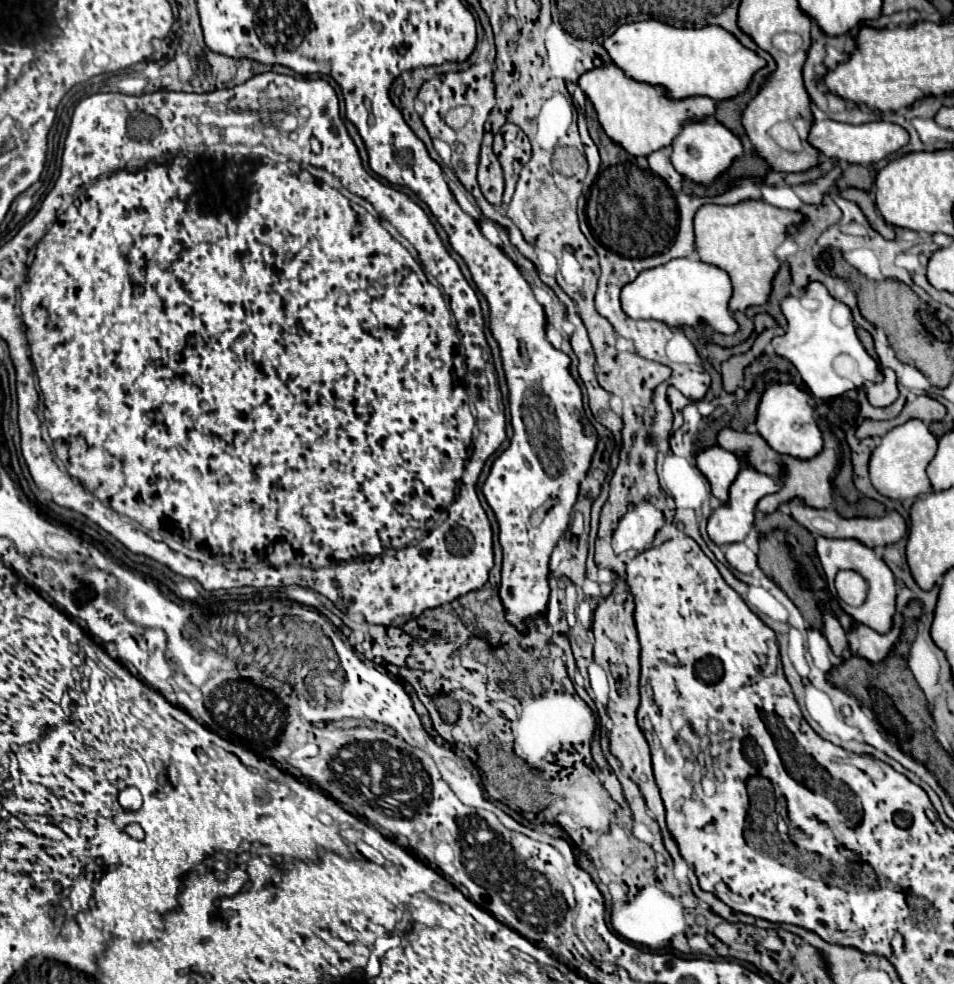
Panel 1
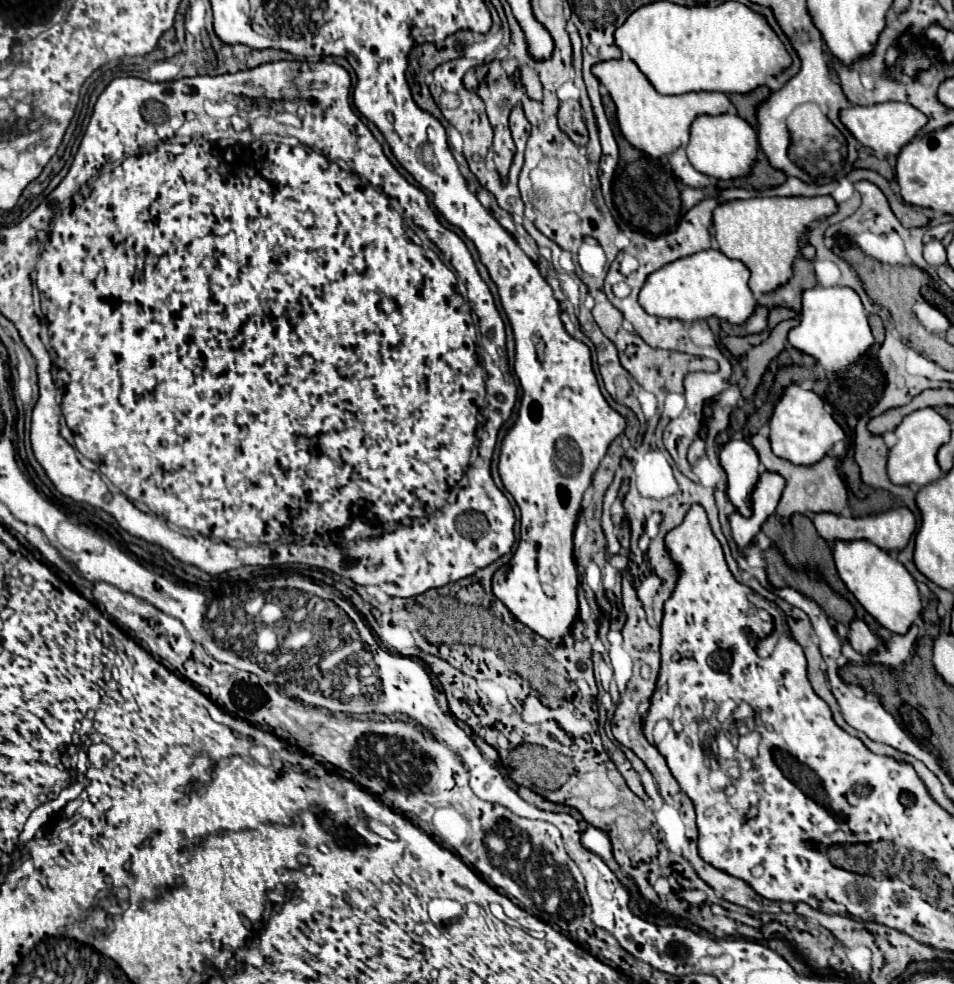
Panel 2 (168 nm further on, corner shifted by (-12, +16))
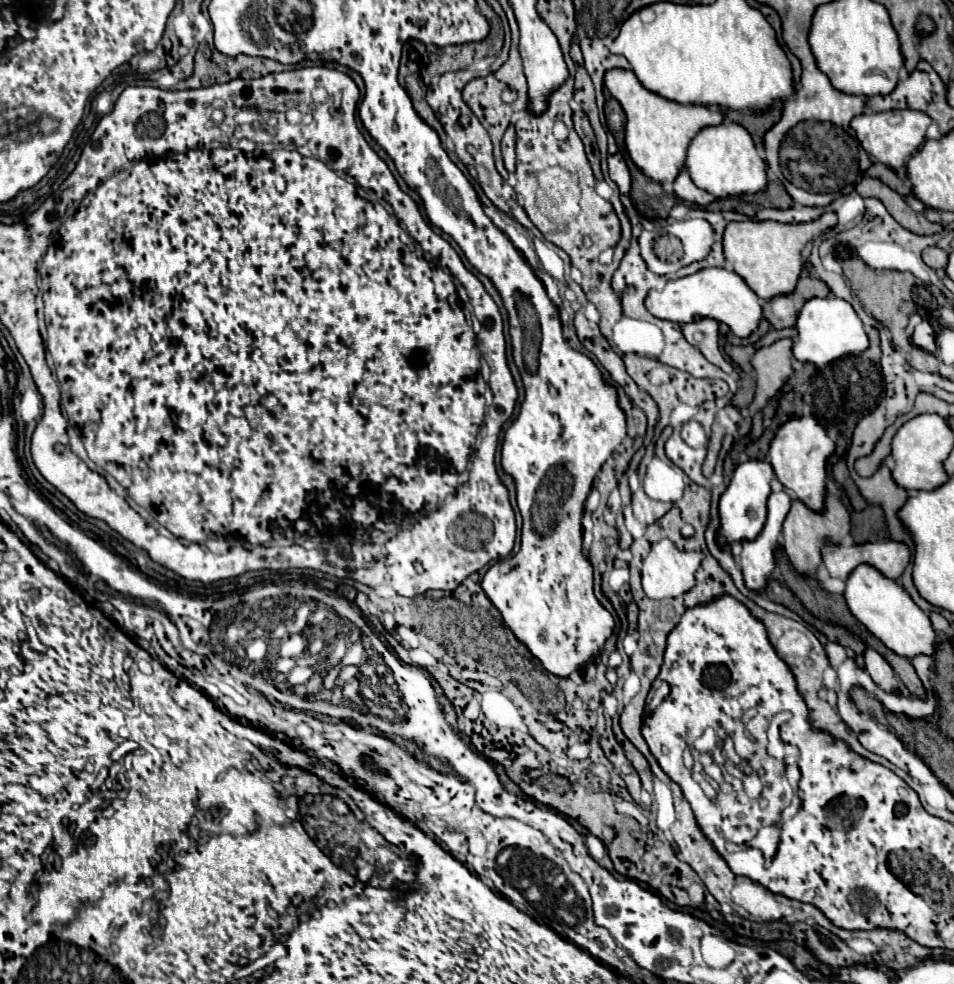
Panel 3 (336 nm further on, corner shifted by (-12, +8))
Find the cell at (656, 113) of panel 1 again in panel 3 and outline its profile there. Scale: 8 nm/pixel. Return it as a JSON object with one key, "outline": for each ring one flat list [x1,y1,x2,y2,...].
{"outline":[[608,70,604,84,610,94,622,104,626,112,626,148,632,162,652,180,664,184,674,182,686,162,686,150,690,140,706,126,722,124,724,116,712,112,706,106,684,106,672,100,666,100,650,90,646,90,632,70]]}

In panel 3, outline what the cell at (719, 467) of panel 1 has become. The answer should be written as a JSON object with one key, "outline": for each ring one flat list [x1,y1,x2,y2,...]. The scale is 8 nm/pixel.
{"outline":[[748,460,740,464,730,480,728,490,720,498,720,528,716,530,716,542,718,546,730,546,734,542,744,542,744,540,754,540,764,522,766,522,766,500,772,492,770,482,774,476,774,468,768,462,762,460]]}

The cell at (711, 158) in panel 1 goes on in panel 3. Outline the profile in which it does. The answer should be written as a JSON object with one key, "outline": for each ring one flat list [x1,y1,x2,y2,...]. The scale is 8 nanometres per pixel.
{"outline":[[722,122,720,126,700,130,698,136,690,142,686,170,698,188,710,192,718,200,742,194,756,194,768,186,766,162,758,156,752,136,734,122]]}

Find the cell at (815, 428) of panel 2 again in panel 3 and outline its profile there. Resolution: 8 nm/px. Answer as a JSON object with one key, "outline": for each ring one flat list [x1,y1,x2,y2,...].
{"outline":[[812,416,792,418,780,426,776,438,770,444,768,460,774,466,776,478,784,488,792,490,794,496,812,512,822,512,826,498,826,460,834,452,836,444,828,438,824,426,820,426]]}

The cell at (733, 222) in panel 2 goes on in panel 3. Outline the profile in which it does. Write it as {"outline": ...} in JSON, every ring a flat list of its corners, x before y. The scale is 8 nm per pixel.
{"outline":[[826,212,814,222,806,224,780,224,780,222,730,222,724,232,724,256,726,262,744,278,744,282,762,298,770,300,780,294,790,294,796,288,796,280,802,272,804,246,836,226,836,214]]}

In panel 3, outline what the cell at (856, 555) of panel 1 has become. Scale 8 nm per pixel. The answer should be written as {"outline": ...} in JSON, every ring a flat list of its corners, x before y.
{"outline":[[860,564,850,578,846,580,844,592,850,612,876,636,886,648,898,656,914,658,918,654,932,656,936,652,936,632,930,624,930,618,912,602,908,592,894,580,882,576,876,568]]}

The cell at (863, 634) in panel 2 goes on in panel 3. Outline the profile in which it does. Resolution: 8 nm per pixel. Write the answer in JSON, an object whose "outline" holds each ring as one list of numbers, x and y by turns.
{"outline":[[868,648,864,652,864,662,866,662,866,670,872,676,872,680,884,690,884,692,898,692,900,690,900,680,896,678,896,672,892,670,892,666,872,648]]}

